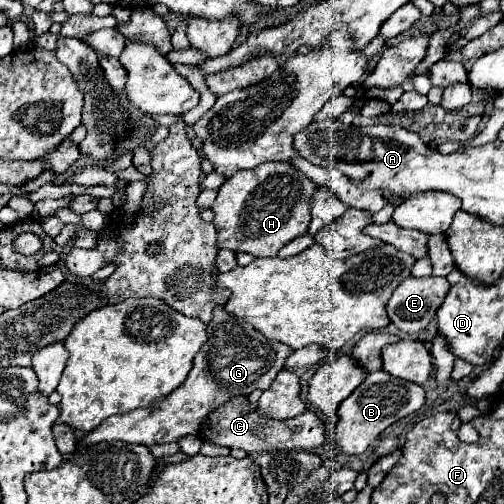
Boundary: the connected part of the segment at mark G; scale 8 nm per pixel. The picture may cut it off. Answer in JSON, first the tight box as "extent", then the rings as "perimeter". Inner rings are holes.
{"extent":[77,305,291,453],"perimeter":[[[219,305],[213,311],[213,319],[207,323],[207,343],[197,353],[187,379],[171,395],[153,403],[153,407],[135,409],[125,415],[113,415],[111,419],[105,419],[103,425],[79,441],[77,453],[81,453],[83,447],[99,441],[125,441],[149,447],[153,443],[173,443],[179,437],[195,435],[199,433],[203,419],[207,419],[217,405],[223,405],[235,395],[249,395],[255,389],[265,391],[275,379],[277,371],[283,369],[285,359],[291,353],[291,347],[263,337],[261,331],[255,331],[255,327],[251,327],[247,321],[235,317],[233,313],[225,311],[223,305]]]}

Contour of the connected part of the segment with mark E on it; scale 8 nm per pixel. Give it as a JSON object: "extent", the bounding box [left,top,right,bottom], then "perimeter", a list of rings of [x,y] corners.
{"extent":[387,277,449,333],"perimeter":[[[409,277],[391,295],[387,315],[391,323],[405,333],[423,331],[435,317],[447,291],[449,283],[445,277]]]}

